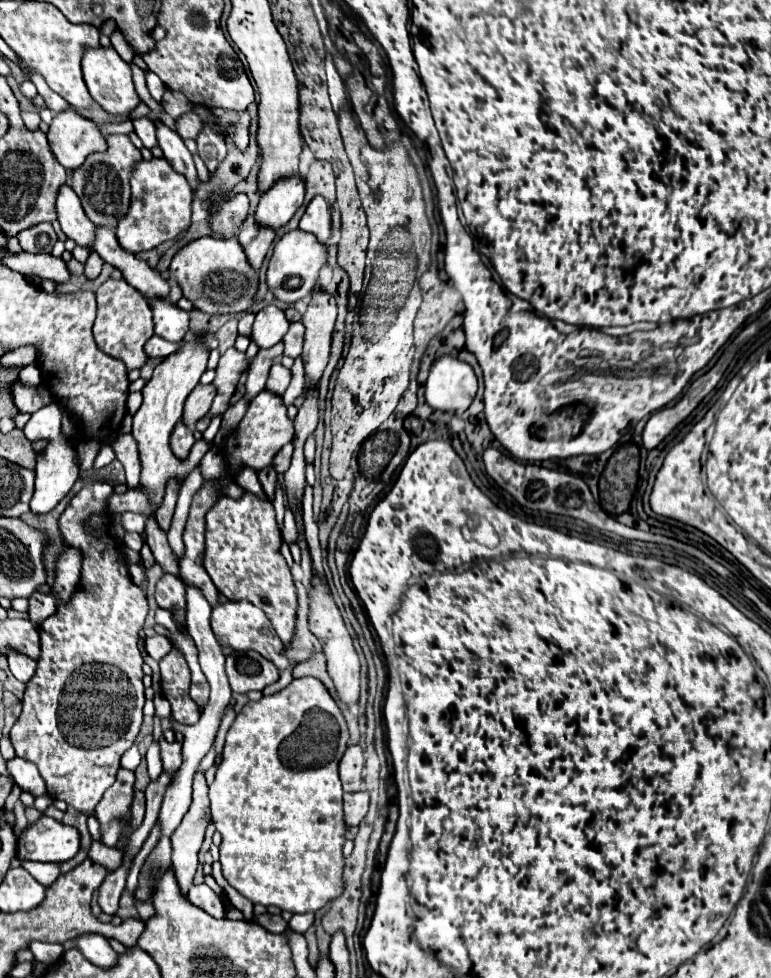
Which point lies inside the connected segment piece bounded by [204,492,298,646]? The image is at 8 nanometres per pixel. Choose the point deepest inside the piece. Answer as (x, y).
(242, 556)

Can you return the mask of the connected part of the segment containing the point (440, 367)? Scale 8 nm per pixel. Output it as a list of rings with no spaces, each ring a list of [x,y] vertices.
[[[444,354],[432,362],[426,380],[426,402],[434,410],[462,412],[470,406],[478,390],[478,378],[468,362]]]

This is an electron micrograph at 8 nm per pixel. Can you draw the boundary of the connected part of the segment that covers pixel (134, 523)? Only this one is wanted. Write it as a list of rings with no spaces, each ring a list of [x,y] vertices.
[[[132,512],[122,514],[122,526],[128,532],[142,534],[144,532],[144,522],[146,522],[146,516],[142,516],[142,514],[132,514]]]

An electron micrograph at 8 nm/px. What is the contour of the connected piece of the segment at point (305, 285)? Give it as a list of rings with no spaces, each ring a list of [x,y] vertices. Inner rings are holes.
[[[292,230],[292,232],[286,232],[274,246],[274,254],[270,258],[270,264],[268,264],[268,272],[266,272],[266,284],[268,284],[268,290],[282,302],[288,302],[288,304],[294,304],[296,300],[312,294],[314,286],[316,286],[316,280],[318,280],[318,272],[320,268],[326,264],[326,248],[324,244],[320,244],[312,234],[308,232],[300,232],[300,230]],[[292,278],[298,278],[300,284],[296,288],[290,288],[290,280]]]

